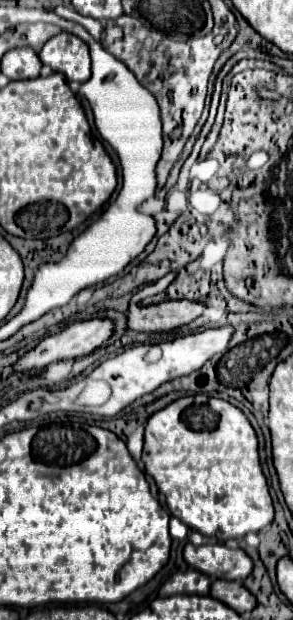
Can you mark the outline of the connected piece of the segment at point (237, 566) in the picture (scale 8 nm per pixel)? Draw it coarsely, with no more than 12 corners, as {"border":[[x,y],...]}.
{"border":[[187,544],[183,558],[209,578],[245,580],[241,548]]}

